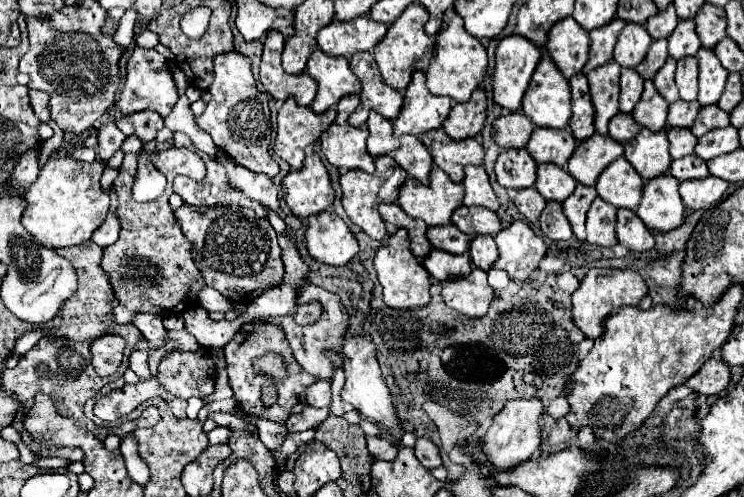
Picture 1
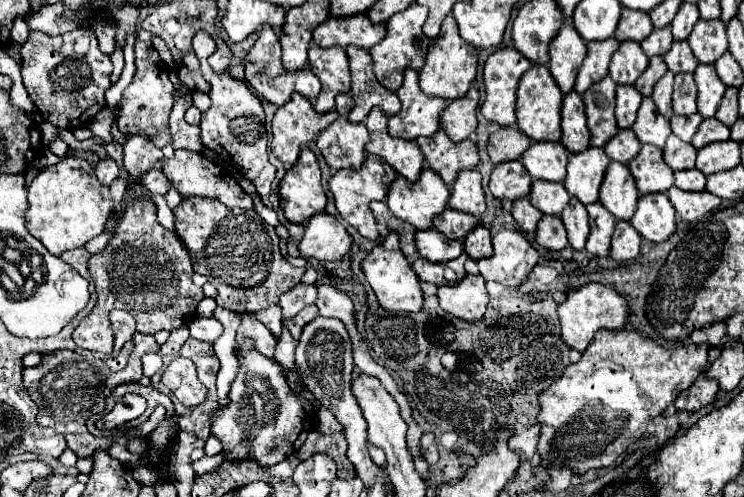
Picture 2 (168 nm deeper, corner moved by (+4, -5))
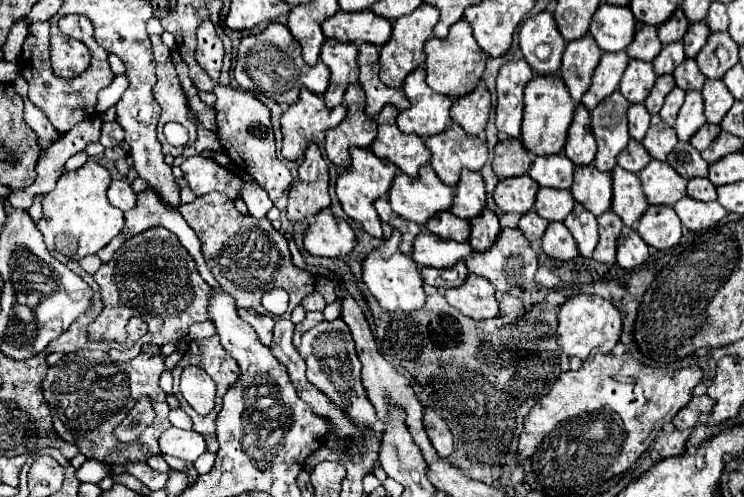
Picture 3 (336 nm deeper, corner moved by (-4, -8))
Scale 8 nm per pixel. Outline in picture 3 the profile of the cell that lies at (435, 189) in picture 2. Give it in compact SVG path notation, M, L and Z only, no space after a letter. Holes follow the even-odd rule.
M423 166L419 172L419 178L409 178L403 172L399 172L389 188L389 204L391 208L401 214L401 218L417 222L419 226L425 226L425 222L435 216L437 212L445 212L451 208L451 200L453 200L453 188L443 184L439 180L439 176L433 172L431 166Z

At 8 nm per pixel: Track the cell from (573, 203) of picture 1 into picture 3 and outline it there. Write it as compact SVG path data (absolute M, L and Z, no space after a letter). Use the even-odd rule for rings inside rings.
M575 204L573 212L565 218L565 226L573 234L579 254L583 258L591 258L593 250L597 246L597 220L595 216L585 210L581 204Z

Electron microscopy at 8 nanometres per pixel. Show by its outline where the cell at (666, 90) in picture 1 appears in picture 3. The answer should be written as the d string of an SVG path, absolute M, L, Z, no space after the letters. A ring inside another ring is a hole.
M677 86L667 94L665 104L663 104L661 112L659 112L659 116L665 120L665 124L675 126L675 118L679 114L679 108L681 108L683 100L685 100L685 92L681 88L677 88Z

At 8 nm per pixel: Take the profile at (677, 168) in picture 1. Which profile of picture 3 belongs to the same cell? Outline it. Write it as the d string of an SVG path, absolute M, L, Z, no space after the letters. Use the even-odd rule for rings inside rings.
M693 178L687 182L687 196L699 202L715 200L715 186L709 184L709 178Z

